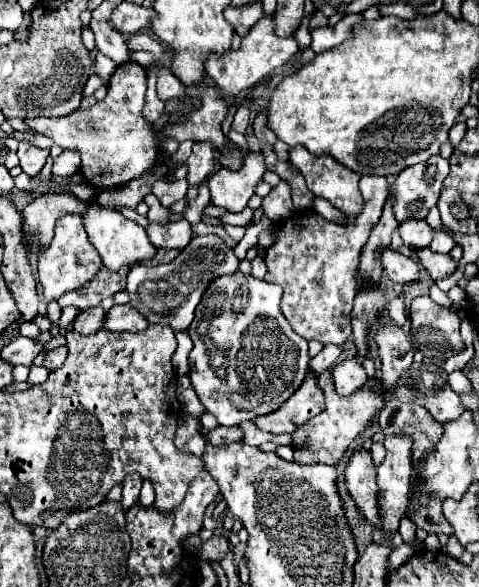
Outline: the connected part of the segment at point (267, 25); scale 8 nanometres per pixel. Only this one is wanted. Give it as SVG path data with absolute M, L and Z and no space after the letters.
M262 16L258 24L254 24L254 28L242 38L242 44L238 50L230 48L230 52L224 52L222 56L210 56L206 62L206 72L212 78L212 82L222 90L224 96L236 96L244 88L266 78L278 66L286 64L292 56L298 54L298 50L300 48L298 48L298 40L294 34L286 38L278 36L274 16Z

